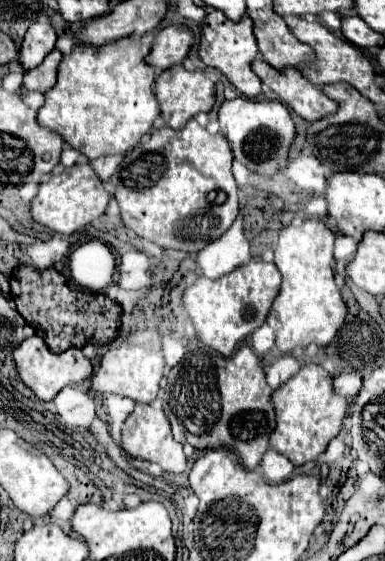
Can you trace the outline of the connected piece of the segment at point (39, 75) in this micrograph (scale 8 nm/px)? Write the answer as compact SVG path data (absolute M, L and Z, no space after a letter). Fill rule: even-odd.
M53 49L45 61L29 71L25 71L25 87L27 89L37 89L37 91L47 91L57 83L57 67L61 63L61 51Z

